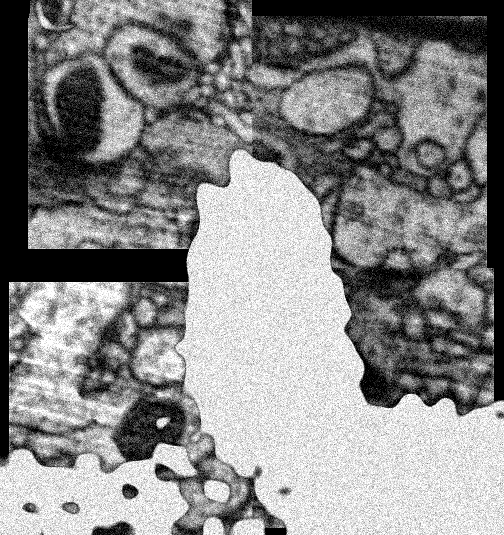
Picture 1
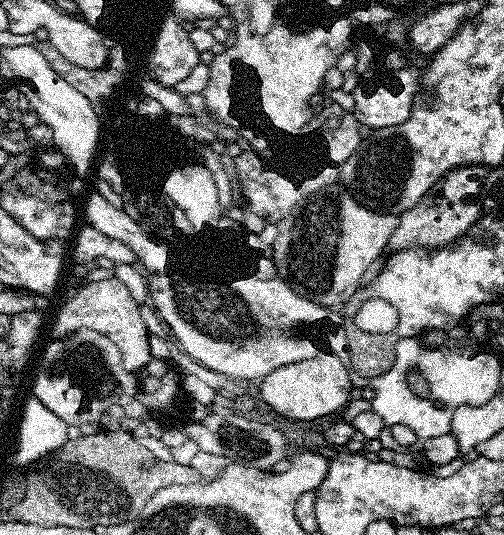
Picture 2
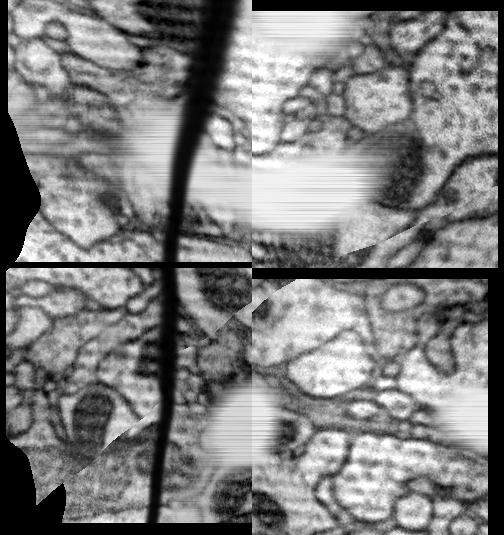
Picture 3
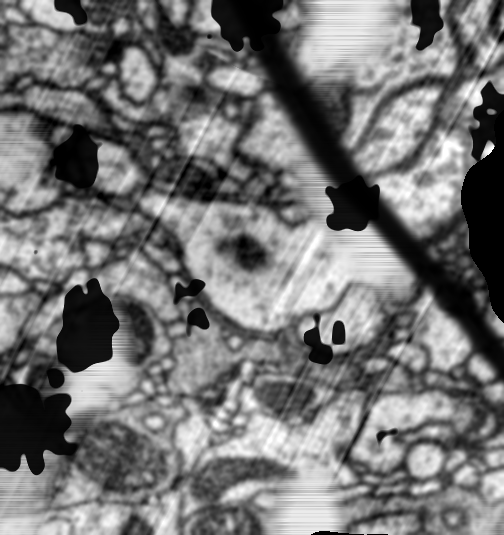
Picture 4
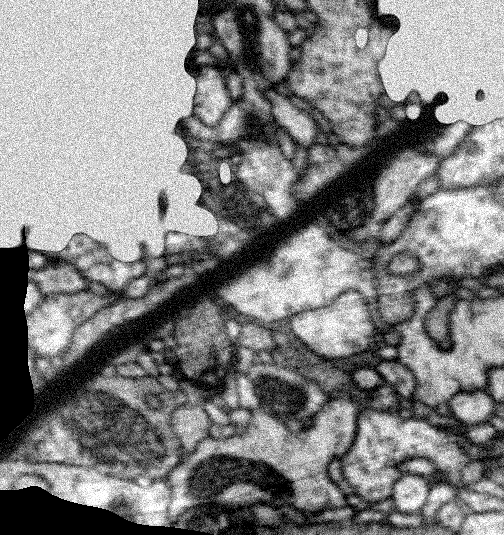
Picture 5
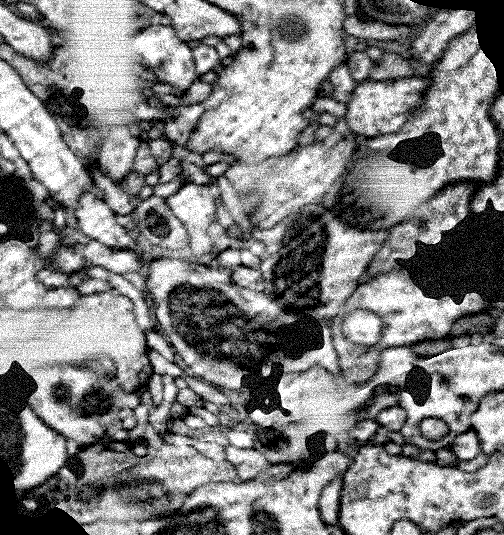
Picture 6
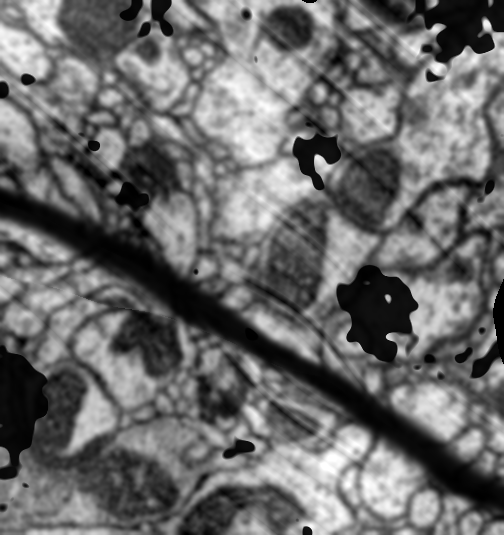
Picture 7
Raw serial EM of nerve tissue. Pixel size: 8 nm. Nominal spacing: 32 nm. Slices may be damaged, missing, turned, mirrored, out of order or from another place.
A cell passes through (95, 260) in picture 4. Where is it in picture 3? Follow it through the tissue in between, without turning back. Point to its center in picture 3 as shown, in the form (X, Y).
(145, 274)

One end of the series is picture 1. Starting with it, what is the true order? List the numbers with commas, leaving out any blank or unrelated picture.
1, 6, 2, 7, 3, 5, 4

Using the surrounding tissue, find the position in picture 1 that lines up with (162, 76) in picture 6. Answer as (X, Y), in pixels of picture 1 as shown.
(454, 321)

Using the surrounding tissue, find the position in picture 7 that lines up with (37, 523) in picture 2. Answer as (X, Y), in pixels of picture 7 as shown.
(79, 523)

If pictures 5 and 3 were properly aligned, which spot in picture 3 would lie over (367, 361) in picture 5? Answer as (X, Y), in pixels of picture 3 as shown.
(364, 393)

